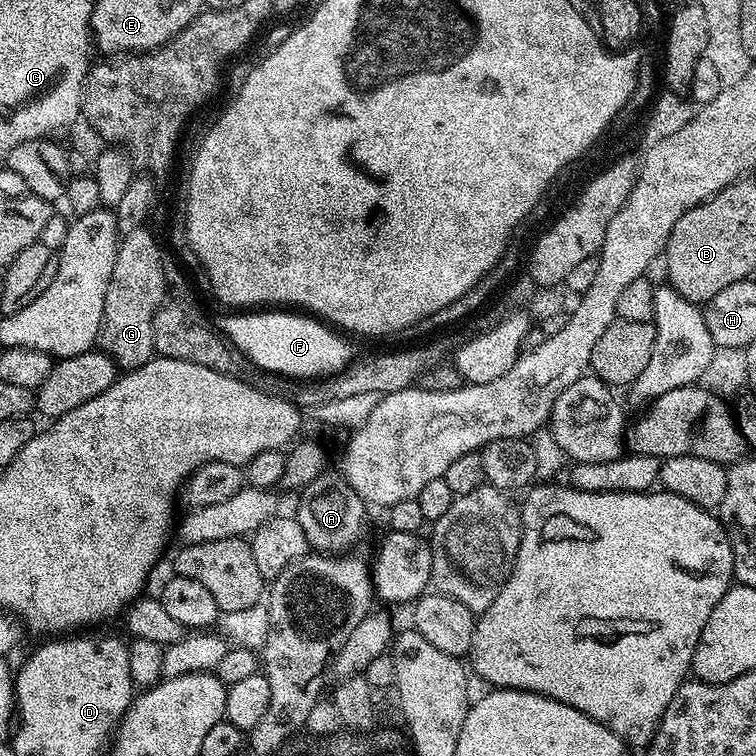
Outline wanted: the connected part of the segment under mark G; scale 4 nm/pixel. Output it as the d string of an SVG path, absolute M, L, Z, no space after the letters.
M148 226L123 233L119 241L114 274L110 274L110 286L106 286L104 321L100 327L98 344L121 369L143 369L145 362L157 355L154 346L154 314L166 300L164 256Z

